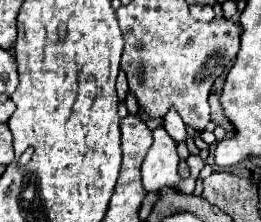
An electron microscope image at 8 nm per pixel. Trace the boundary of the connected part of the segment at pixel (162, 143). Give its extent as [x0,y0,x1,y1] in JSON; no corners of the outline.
[141,128,196,194]

